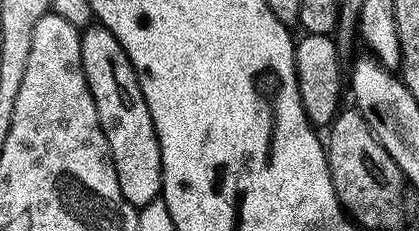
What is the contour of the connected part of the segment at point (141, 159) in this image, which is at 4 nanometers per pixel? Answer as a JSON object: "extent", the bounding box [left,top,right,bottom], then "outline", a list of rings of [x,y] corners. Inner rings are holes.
{"extent":[80,22,164,210],"outline":[[[93,22],[81,31],[80,45],[82,70],[86,74],[94,106],[98,110],[98,122],[108,143],[112,165],[118,174],[122,198],[126,198],[126,202],[139,210],[157,199],[164,187],[162,154],[150,110],[142,98],[140,83],[136,80],[136,71],[126,50],[122,50],[118,38],[114,38],[110,30],[106,30],[99,22]]]}

